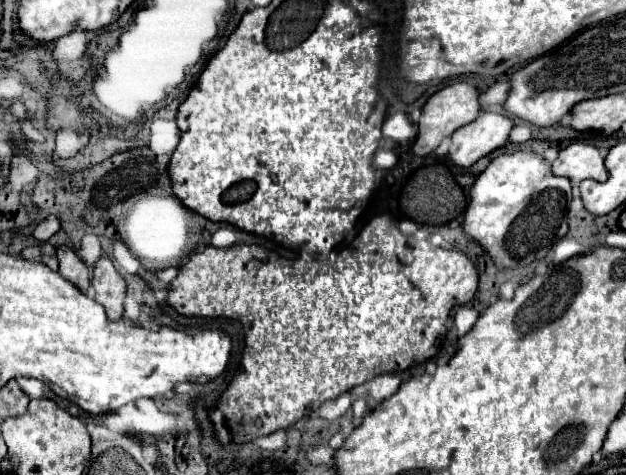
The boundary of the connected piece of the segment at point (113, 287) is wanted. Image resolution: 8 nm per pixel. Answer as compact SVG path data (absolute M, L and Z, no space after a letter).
M106 253L94 265L94 277L92 277L92 289L90 291L96 297L96 301L104 305L106 315L110 315L110 319L122 317L126 283L122 279L122 275L114 269L112 259Z

